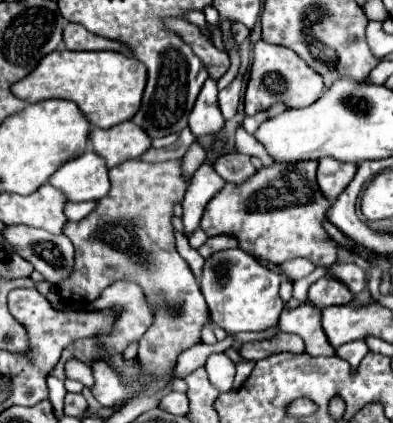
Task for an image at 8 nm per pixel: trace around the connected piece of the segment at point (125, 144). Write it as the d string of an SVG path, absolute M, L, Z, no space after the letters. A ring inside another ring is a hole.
M130 121L108 127L108 129L94 127L90 131L88 141L92 145L92 151L104 157L106 165L110 167L120 165L122 161L140 157L152 143L146 137L146 133L142 133L142 129L138 129L138 125Z

